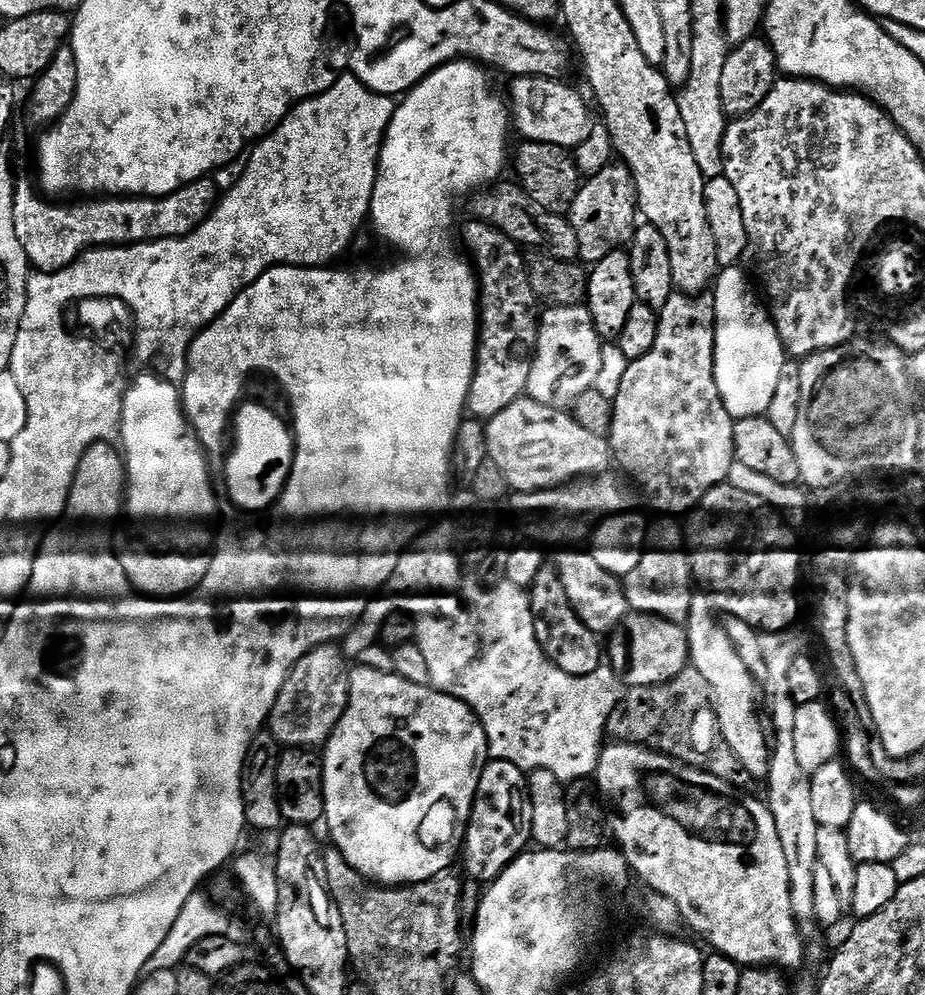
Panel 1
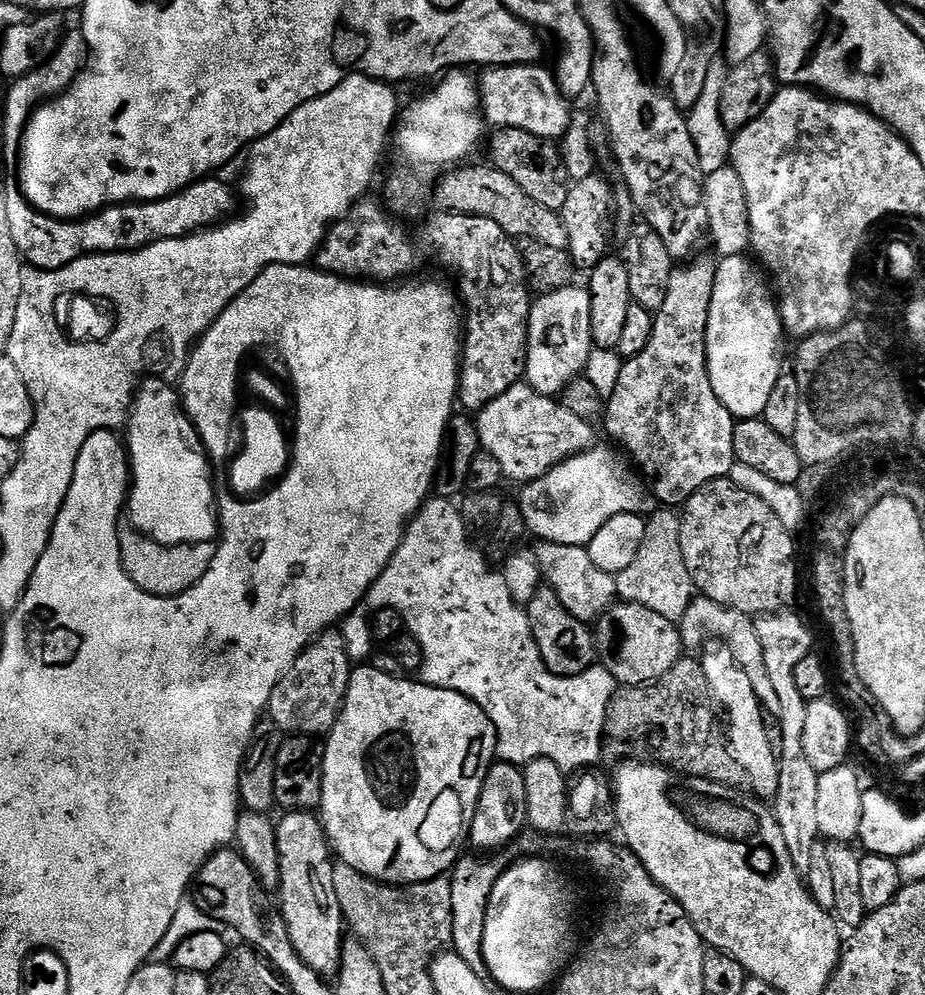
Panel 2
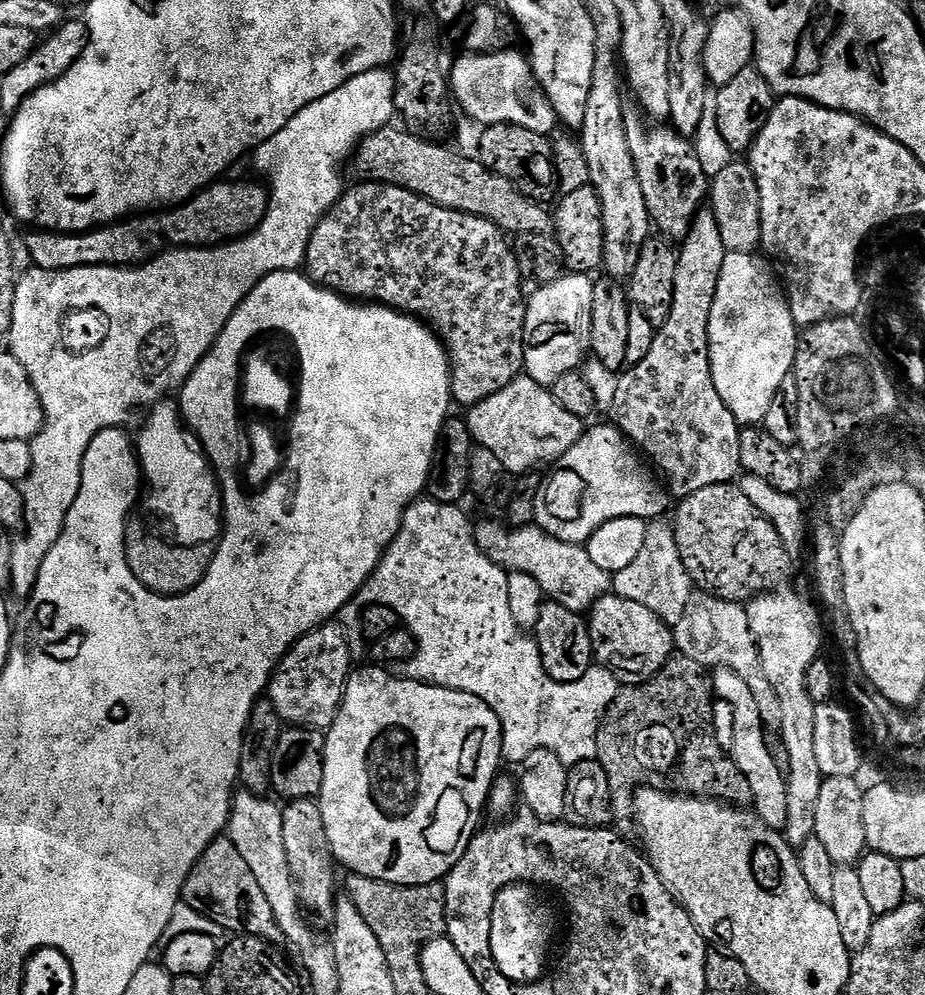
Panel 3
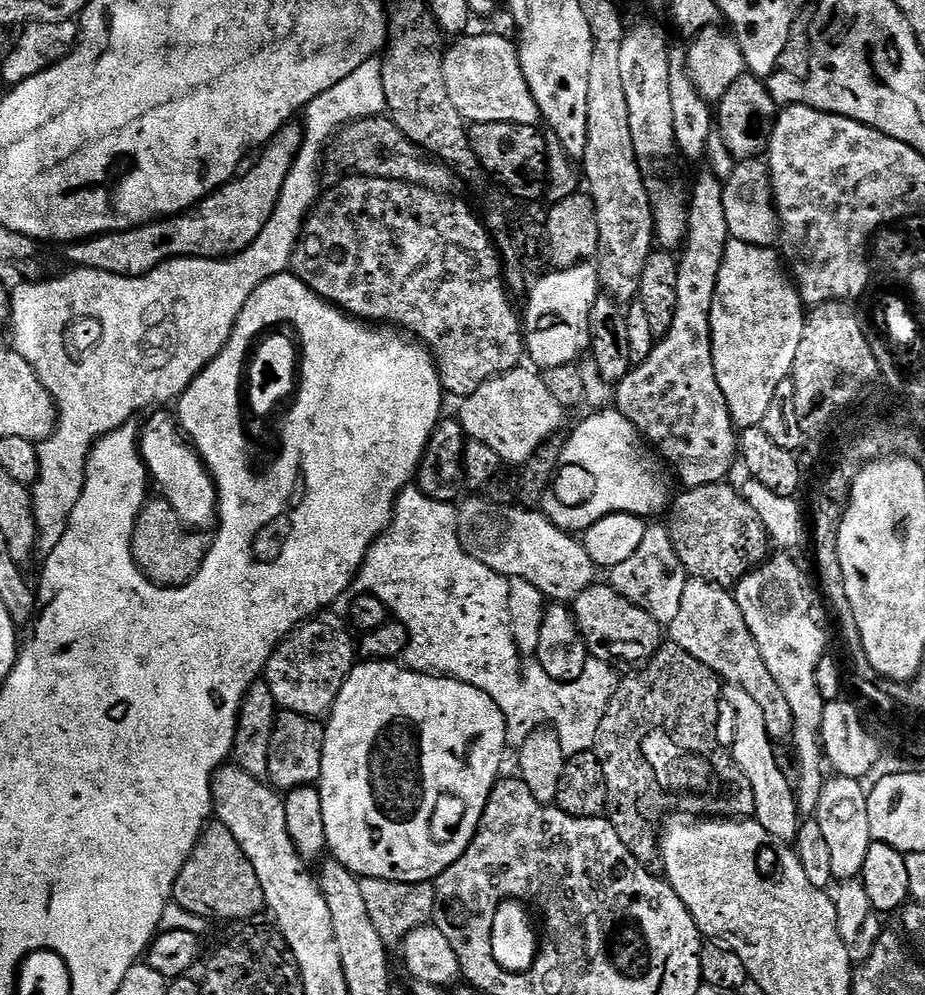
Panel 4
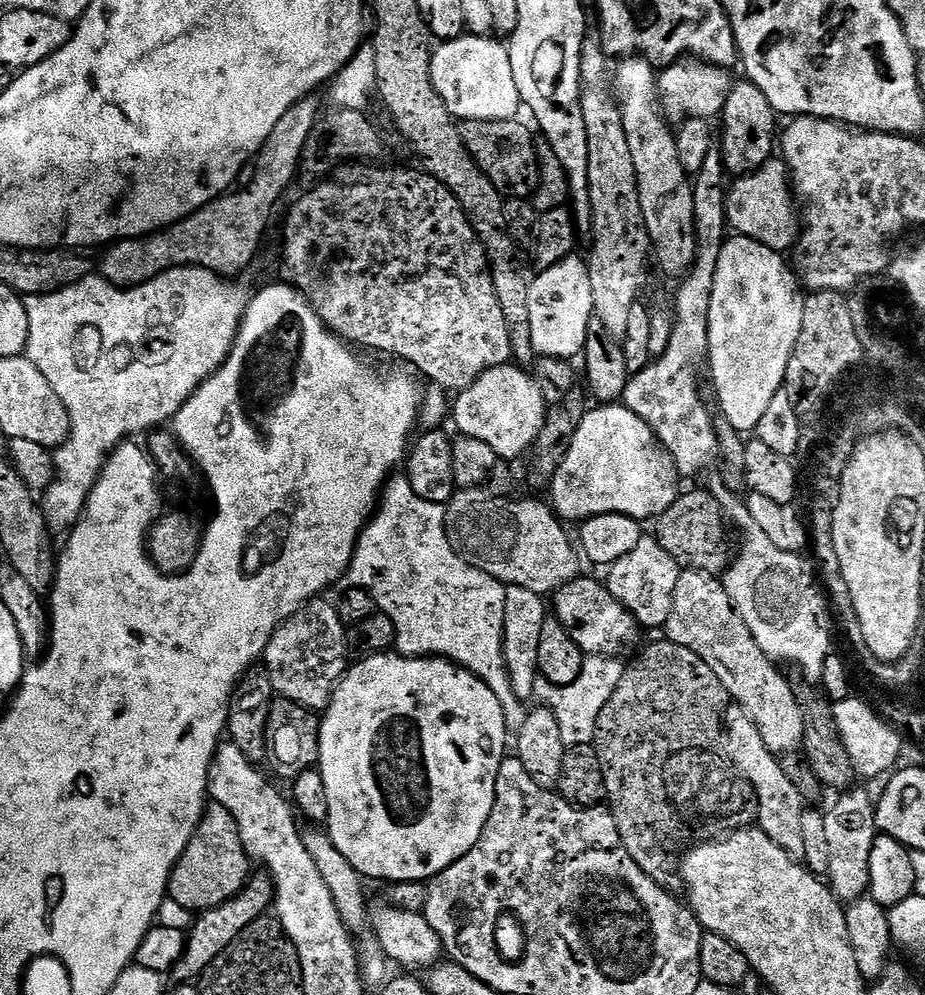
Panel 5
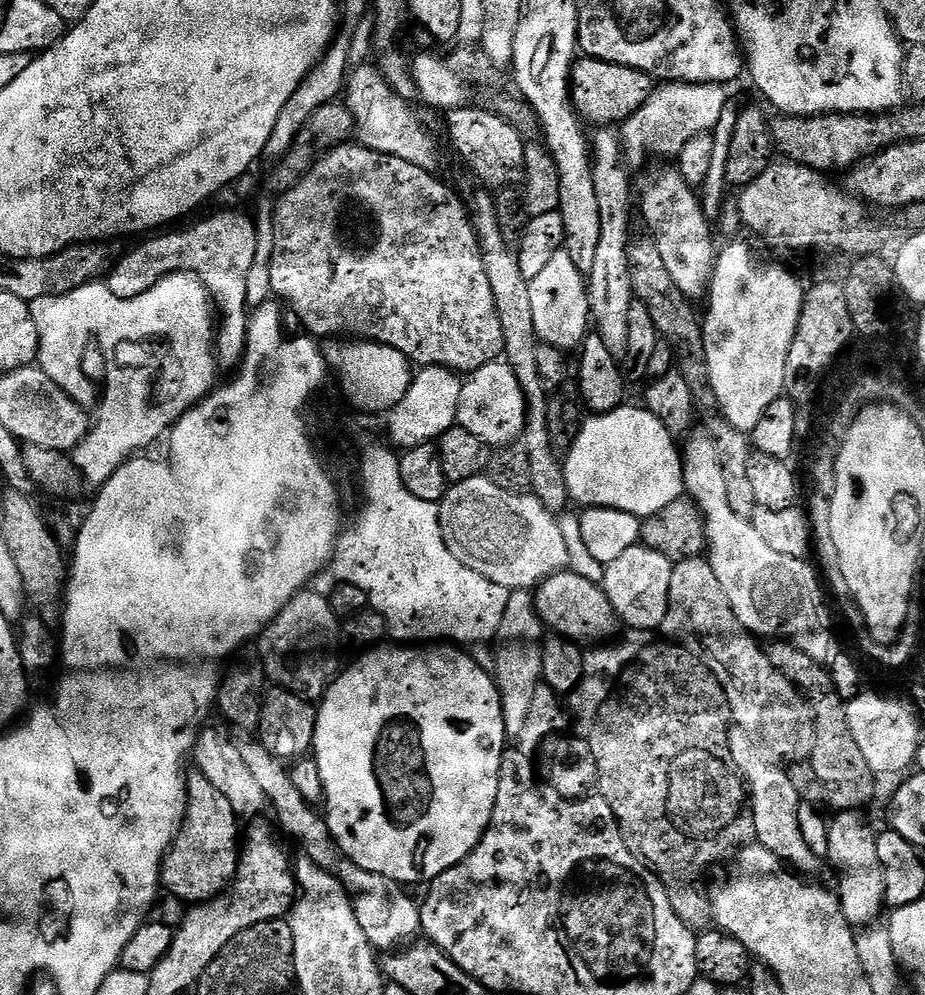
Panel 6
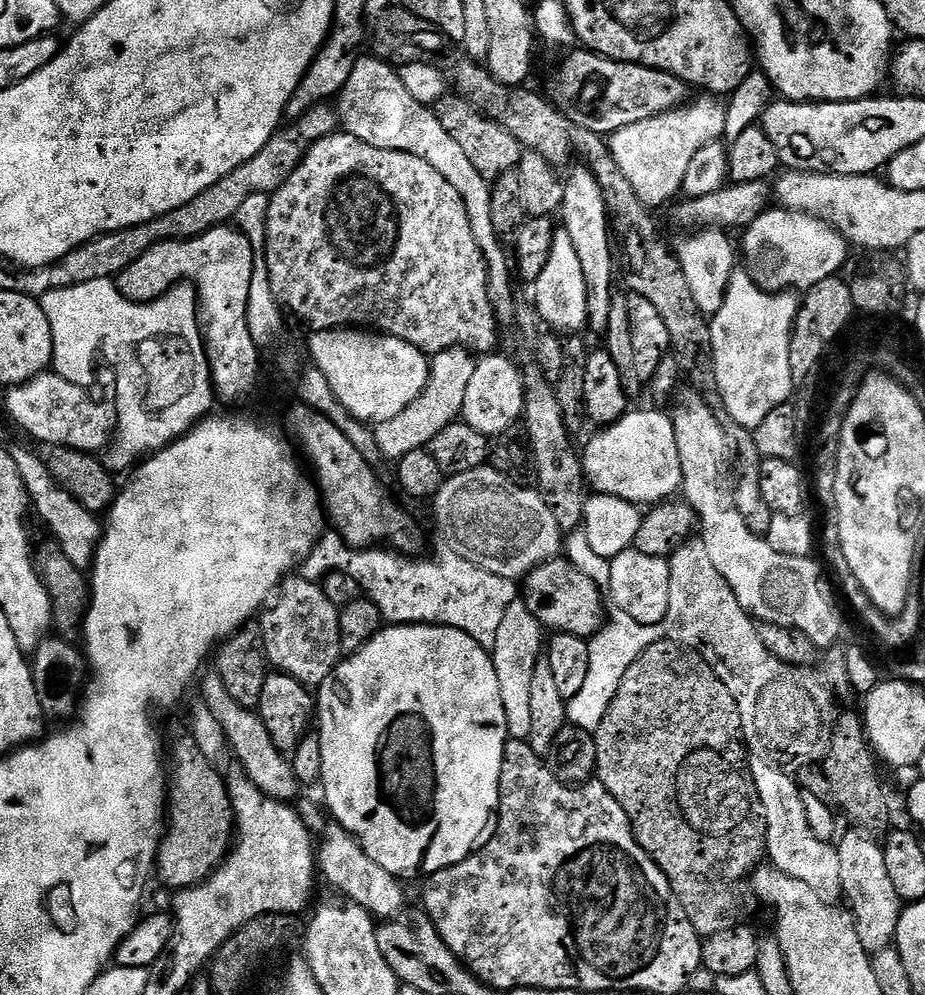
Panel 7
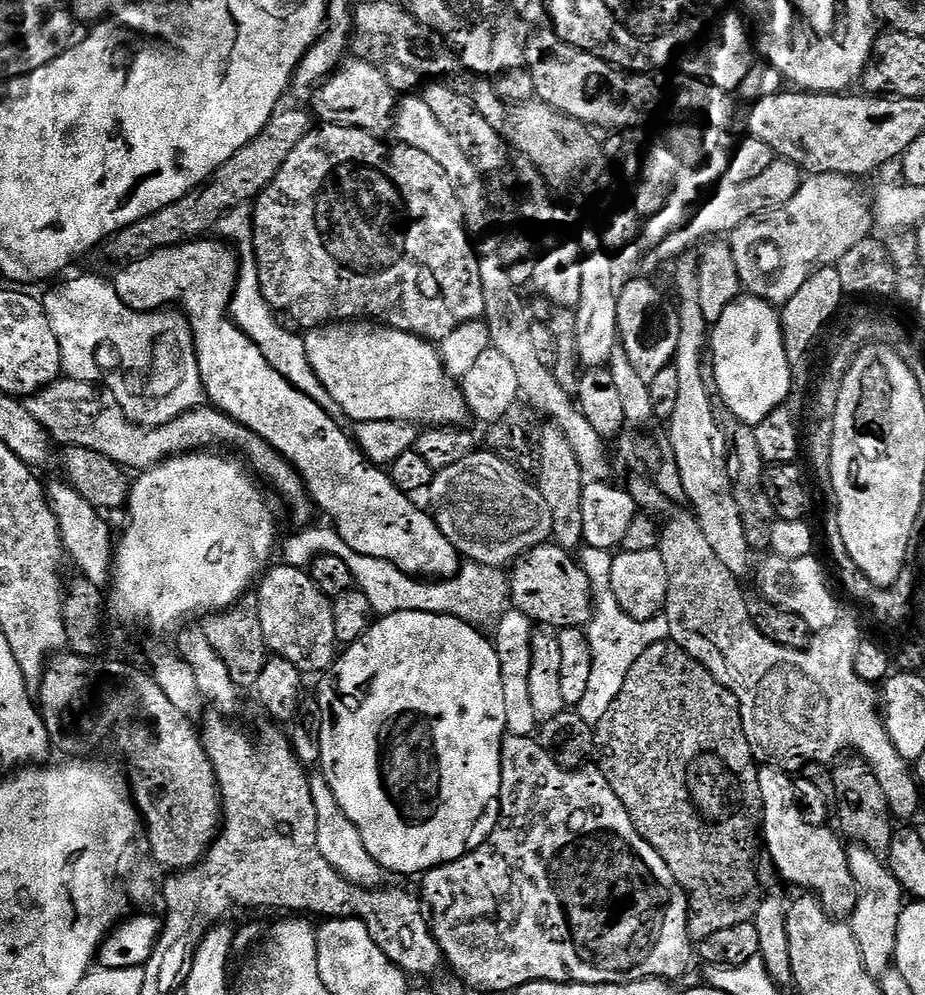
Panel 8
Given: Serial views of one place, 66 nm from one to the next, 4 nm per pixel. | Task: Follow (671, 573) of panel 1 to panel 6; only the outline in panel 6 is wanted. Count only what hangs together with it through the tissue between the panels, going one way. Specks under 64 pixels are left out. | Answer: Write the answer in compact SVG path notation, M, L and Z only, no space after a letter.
M643 542L625 550L614 562L604 569L602 587L614 606L617 617L629 624L628 628L645 634L651 628L659 629L666 618L668 599L670 598L671 574L673 561L658 554L658 550L647 548Z

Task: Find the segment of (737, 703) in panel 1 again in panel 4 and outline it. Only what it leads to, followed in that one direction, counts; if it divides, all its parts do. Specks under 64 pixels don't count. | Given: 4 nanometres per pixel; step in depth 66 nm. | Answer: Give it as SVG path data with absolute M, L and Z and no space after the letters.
M742 702L734 714L732 758L740 770L739 775L750 782L754 792L754 818L777 842L795 841L798 835L798 805L793 785L788 785L788 780L776 761L772 748L774 744L768 734L768 727L765 726L764 712L754 702Z

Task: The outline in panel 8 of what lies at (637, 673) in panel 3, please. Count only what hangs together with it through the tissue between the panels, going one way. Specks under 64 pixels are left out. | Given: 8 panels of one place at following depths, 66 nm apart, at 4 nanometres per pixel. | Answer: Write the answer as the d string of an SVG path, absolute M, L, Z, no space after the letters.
M555 542L540 544L529 550L525 556L516 560L516 565L510 569L509 590L511 592L511 607L517 608L522 614L529 616L537 625L550 624L559 630L562 628L584 628L592 618L592 598L590 582L578 563L577 557L567 548L560 547Z

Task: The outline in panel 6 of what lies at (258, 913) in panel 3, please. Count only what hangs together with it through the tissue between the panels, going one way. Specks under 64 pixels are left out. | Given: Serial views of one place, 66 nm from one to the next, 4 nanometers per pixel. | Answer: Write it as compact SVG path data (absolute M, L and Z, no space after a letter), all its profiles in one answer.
M196 770L188 777L188 818L176 836L164 865L160 867L163 891L191 906L207 902L223 893L236 879L242 851L241 817L230 806L226 794Z

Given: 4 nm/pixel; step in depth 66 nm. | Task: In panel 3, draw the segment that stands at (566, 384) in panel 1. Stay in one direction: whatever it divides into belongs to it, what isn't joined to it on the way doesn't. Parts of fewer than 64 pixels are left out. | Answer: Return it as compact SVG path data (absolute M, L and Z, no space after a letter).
M561 275L559 280L550 282L549 284L541 284L535 290L536 293L529 295L526 300L526 307L524 310L524 367L523 371L533 380L539 384L550 386L558 378L562 378L562 374L567 372L575 372L585 363L586 357L590 352L590 326L592 325L592 303L594 302L594 290L592 285L594 283L591 275Z

